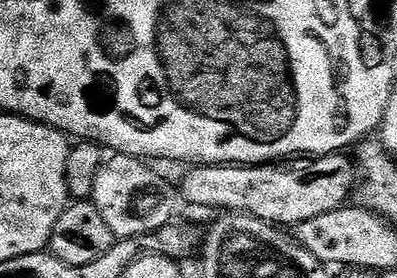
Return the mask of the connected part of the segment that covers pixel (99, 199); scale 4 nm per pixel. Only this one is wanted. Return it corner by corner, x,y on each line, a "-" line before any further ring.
114,154
112,157
106,158
104,165
101,167
101,172
99,177
95,177
95,189
93,190
93,197
91,202
97,206
99,213
103,213
103,221
107,221
107,225
111,229
111,233
117,239
130,239
136,235
146,235
151,231
158,231
160,227
165,227
174,218
173,215
173,195
175,199
175,191
169,188
169,183
160,175
157,171
152,171
150,164
148,162
142,161
140,159
134,159
132,155
119,155

